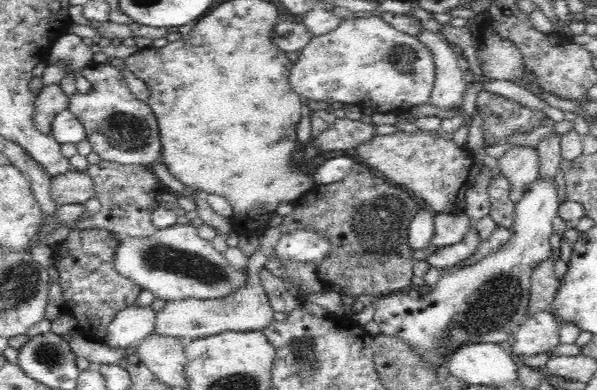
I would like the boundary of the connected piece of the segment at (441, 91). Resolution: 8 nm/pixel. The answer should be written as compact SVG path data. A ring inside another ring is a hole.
M423 30L417 38L434 52L437 61L435 84L428 104L439 110L461 109L466 86L455 53L434 31Z

